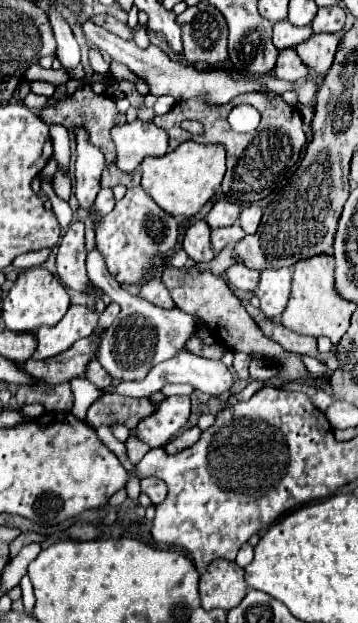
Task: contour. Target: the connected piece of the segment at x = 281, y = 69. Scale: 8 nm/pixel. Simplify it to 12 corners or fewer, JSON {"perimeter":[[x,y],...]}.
{"perimeter":[[293,48],[279,52],[277,78],[295,82],[309,74]]}

